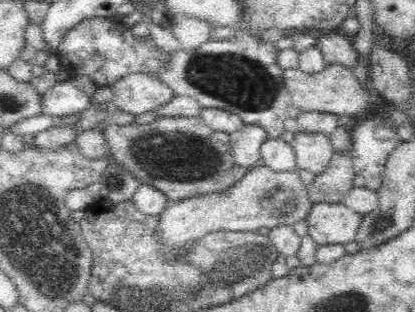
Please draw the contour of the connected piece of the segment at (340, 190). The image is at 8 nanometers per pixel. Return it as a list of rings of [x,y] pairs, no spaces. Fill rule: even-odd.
[[[352,150],[334,152],[326,169],[318,174],[307,187],[309,198],[314,202],[341,203],[356,178]]]

